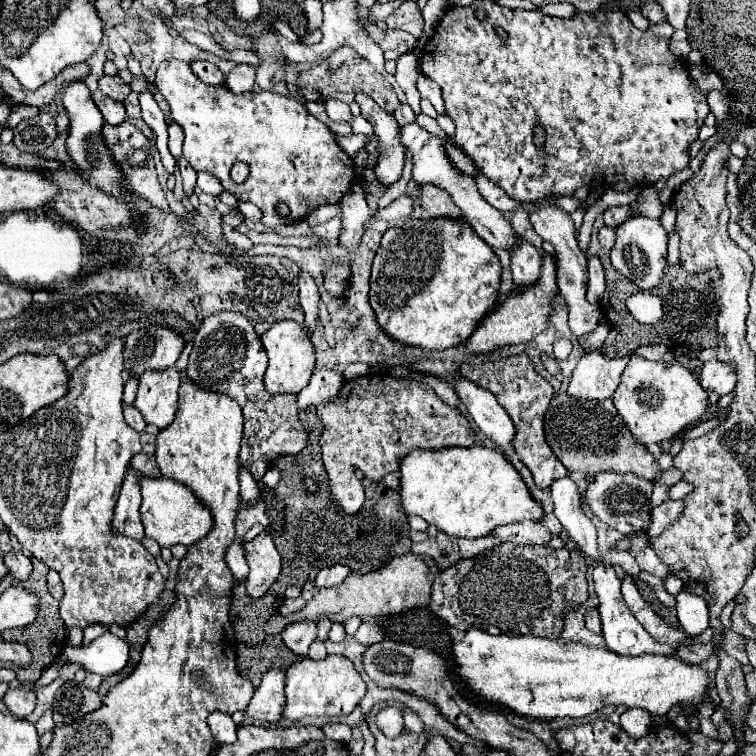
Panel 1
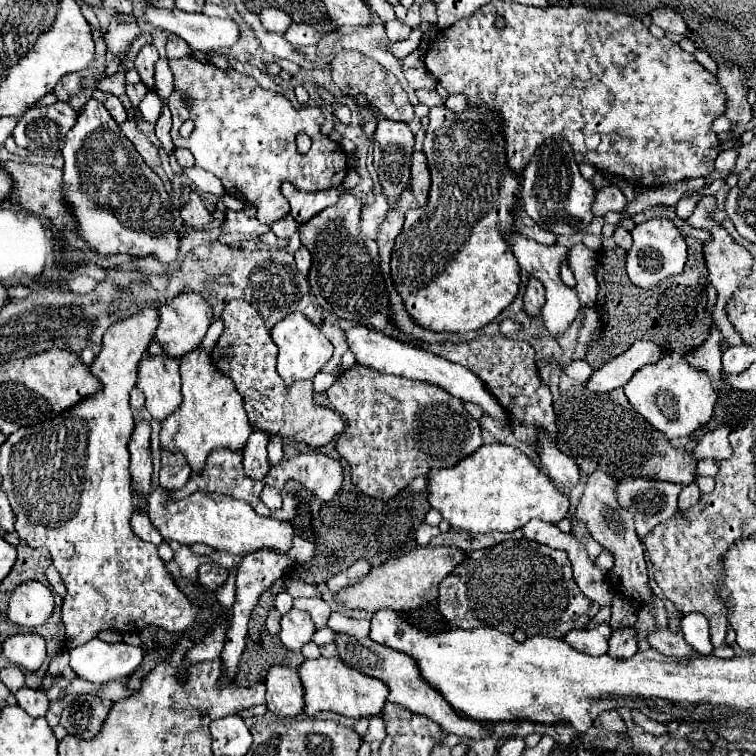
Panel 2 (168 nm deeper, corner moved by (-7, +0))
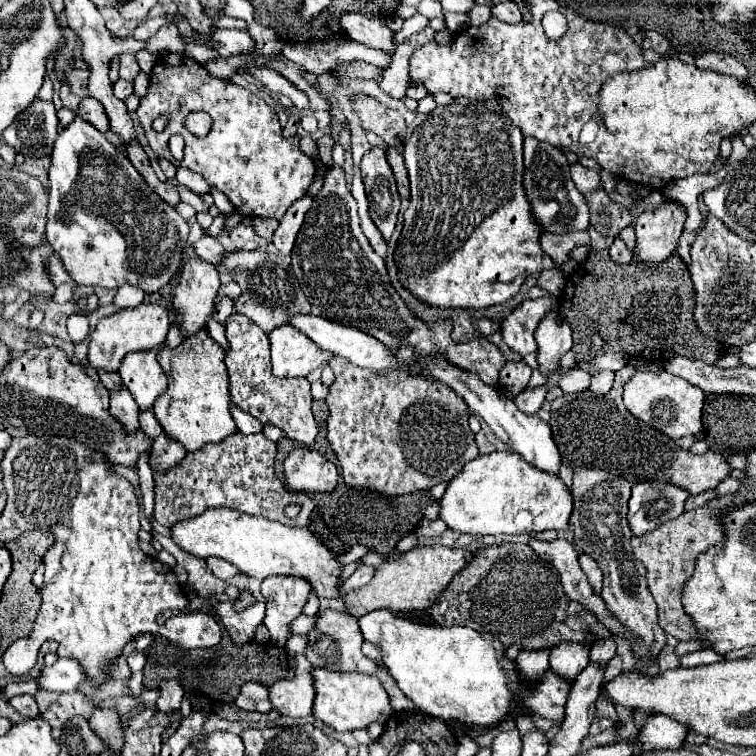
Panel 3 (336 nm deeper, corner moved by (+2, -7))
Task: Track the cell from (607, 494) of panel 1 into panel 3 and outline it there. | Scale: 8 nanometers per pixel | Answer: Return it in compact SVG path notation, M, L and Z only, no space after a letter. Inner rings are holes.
M638 483L628 501L628 523L634 535L644 535L684 511L688 493L676 485Z

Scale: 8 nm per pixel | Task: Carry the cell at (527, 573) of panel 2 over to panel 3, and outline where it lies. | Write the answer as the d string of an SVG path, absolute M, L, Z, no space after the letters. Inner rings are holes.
M516 543L480 549L438 595L430 615L442 627L466 625L492 633L504 647L516 643L522 649L550 649L564 641L592 645L610 637L608 629L590 611L566 597L558 581L558 571L548 561L542 561L528 545Z

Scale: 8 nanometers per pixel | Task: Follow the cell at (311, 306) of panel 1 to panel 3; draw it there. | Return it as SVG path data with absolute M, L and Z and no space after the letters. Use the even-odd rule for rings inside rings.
M306 195L298 201L294 201L294 205L290 205L290 209L284 213L284 217L280 219L280 225L272 237L272 243L278 247L280 253L290 255L292 253L292 245L294 239L304 223L304 215L308 213L308 209L314 205L314 197Z

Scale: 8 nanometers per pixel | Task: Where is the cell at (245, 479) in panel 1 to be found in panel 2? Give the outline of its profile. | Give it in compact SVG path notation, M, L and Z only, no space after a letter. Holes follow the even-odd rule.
M253 430L247 440L247 446L245 446L243 466L245 466L247 476L251 476L255 480L261 480L269 470L267 442L269 442L269 434L263 434L263 430Z

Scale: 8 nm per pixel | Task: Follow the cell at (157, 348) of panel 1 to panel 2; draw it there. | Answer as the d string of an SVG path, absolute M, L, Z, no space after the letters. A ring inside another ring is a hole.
M197 292L175 296L171 302L167 302L165 306L159 308L159 314L161 314L159 316L161 320L159 320L159 328L155 332L155 342L159 342L165 348L165 354L169 354L173 358L187 354L187 350L189 352L195 350L201 344L201 340L203 340L203 336L213 320L211 308L203 300L203 296Z

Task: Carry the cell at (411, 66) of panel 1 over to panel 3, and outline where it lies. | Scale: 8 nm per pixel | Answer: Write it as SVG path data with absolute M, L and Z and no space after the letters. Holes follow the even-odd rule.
M494 101L438 105L406 141L404 161L410 173L412 197L404 213L404 229L394 251L394 263L400 283L418 301L438 309L488 309L514 297L530 273L556 267L540 249L540 227L524 195L522 135L510 125L510 119Z

